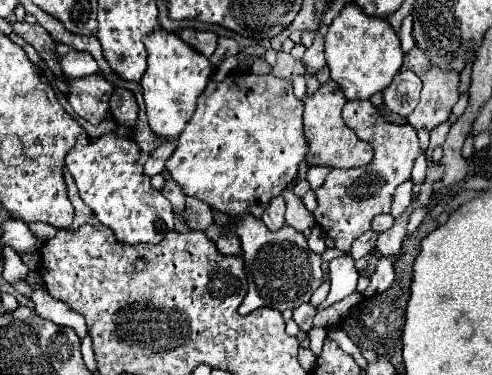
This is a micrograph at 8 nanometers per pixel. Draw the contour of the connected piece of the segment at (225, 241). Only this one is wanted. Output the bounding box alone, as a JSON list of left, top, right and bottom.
[217,231,241,255]

